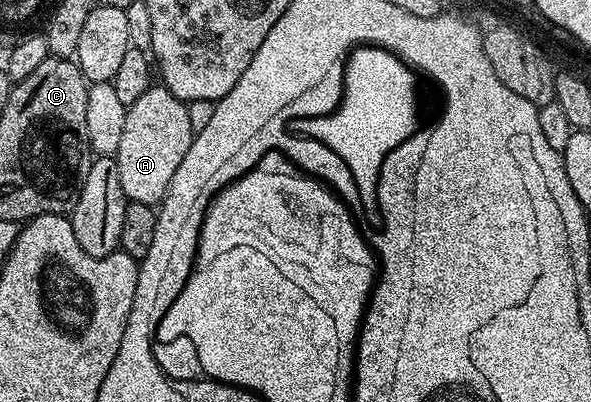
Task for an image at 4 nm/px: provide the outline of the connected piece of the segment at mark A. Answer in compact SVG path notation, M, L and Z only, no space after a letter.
M160 84L150 86L135 104L127 107L123 120L123 137L115 155L119 184L126 199L156 207L171 184L187 148L191 148L194 131L186 103L180 102L168 88Z

